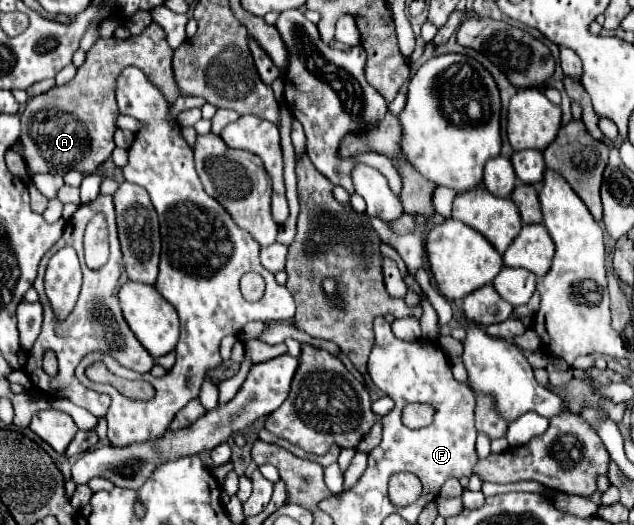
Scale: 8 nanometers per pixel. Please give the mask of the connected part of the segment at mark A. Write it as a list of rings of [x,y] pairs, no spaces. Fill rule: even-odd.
[[[152,22],[142,34],[126,40],[98,38],[86,52],[86,62],[78,68],[72,82],[54,86],[52,90],[28,100],[20,114],[22,130],[20,142],[24,148],[24,160],[32,172],[56,172],[66,174],[78,170],[82,174],[94,174],[114,150],[114,132],[118,130],[116,110],[116,78],[126,66],[140,68],[148,80],[164,94],[166,102],[174,104],[178,88],[172,76],[172,48],[166,42],[166,32],[160,24]]]

